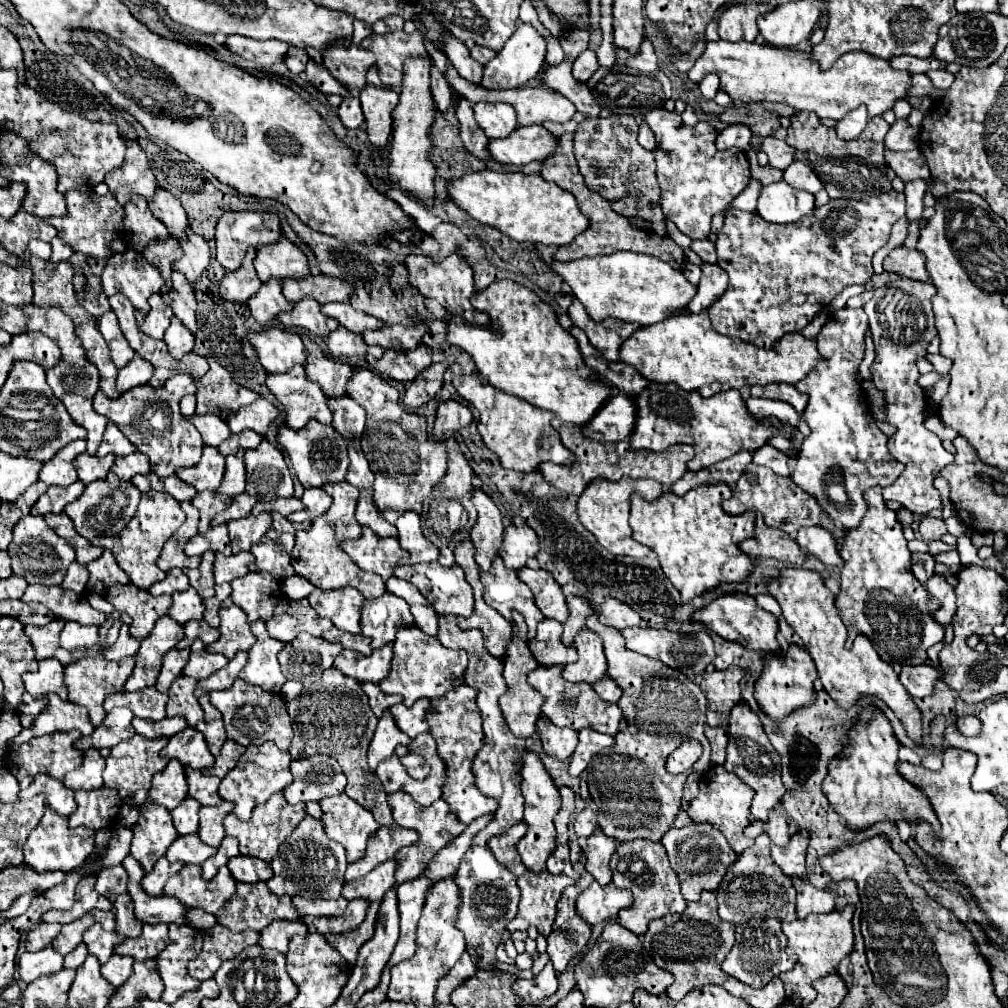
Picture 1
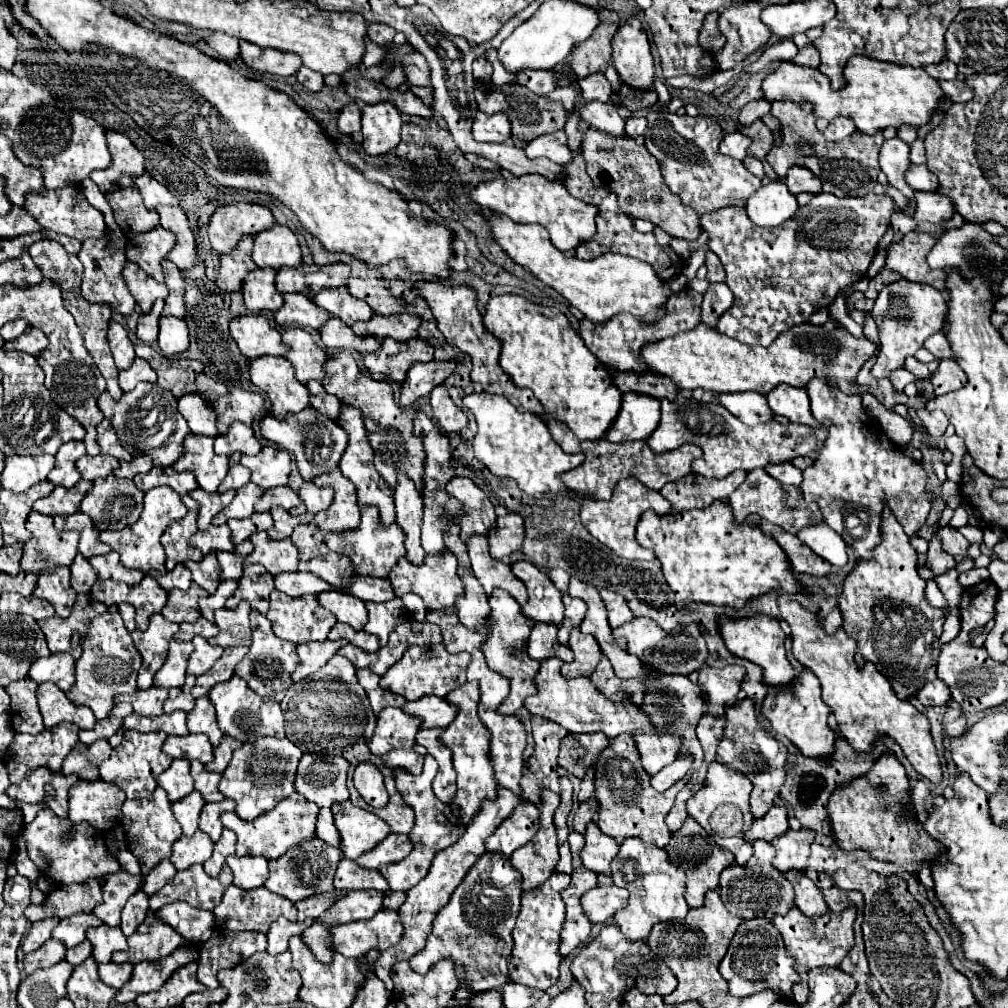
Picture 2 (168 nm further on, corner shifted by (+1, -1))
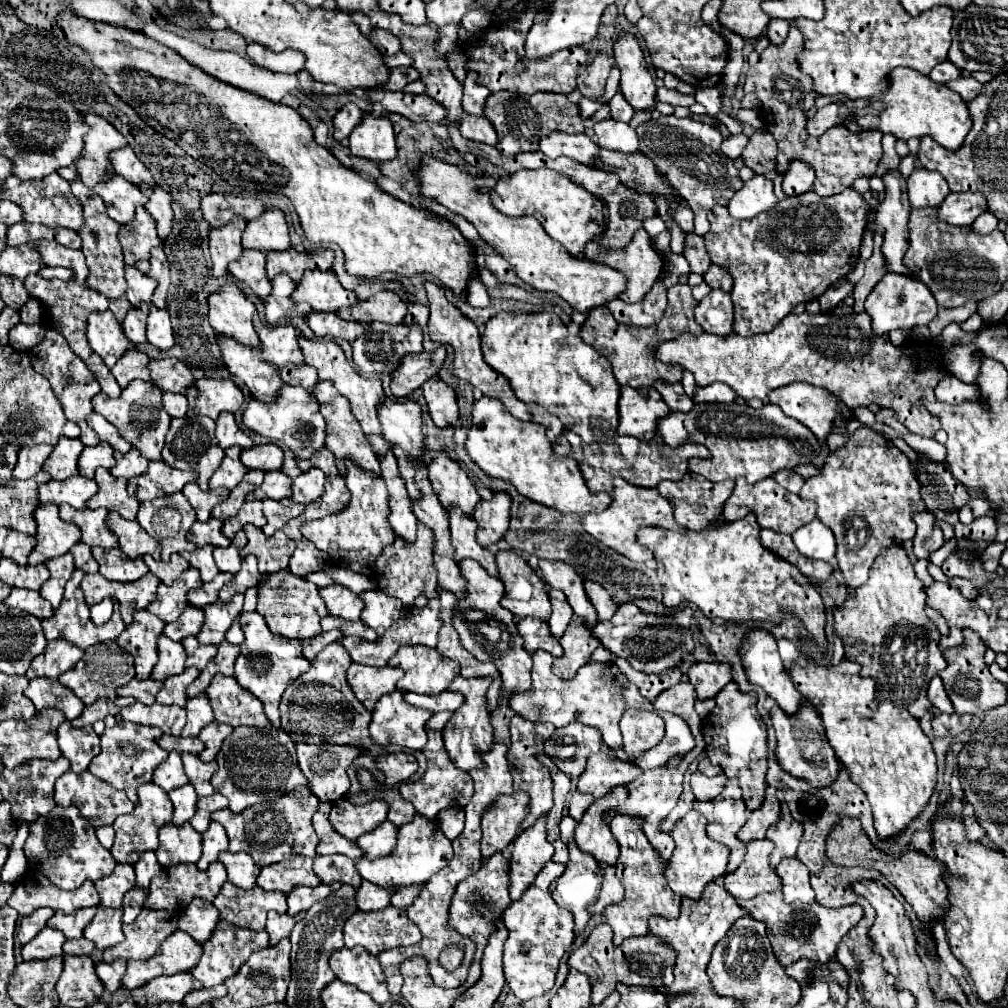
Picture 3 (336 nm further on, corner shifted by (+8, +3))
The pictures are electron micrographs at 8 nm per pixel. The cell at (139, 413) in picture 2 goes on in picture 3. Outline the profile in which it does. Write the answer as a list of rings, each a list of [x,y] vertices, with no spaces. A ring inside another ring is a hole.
[[[133,381],[121,391],[121,397],[117,397],[117,399],[107,397],[105,393],[95,395],[93,409],[99,415],[103,415],[109,423],[113,423],[117,427],[119,435],[123,435],[133,447],[137,447],[145,459],[159,461],[161,449],[165,445],[165,435],[167,435],[169,423],[171,423],[169,413],[165,411],[165,407],[161,407],[161,395],[163,393],[157,387],[153,387],[153,383]]]

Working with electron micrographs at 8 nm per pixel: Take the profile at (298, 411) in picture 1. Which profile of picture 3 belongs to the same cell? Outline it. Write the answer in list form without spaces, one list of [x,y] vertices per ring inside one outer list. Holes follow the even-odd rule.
[[[219,335],[219,345],[227,369],[249,387],[253,397],[261,403],[273,403],[277,391],[285,385],[281,383],[279,367],[265,363],[261,359],[261,349],[245,347],[229,337]]]

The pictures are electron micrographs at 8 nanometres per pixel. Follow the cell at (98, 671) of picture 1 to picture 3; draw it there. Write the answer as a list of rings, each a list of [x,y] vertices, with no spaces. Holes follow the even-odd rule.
[[[115,639],[113,641],[101,641],[93,647],[85,649],[85,655],[81,661],[67,671],[65,675],[59,677],[59,683],[69,687],[85,705],[95,703],[97,699],[115,699],[117,687],[123,687],[129,683],[129,679],[135,677],[135,667],[133,667],[133,655],[129,655]]]

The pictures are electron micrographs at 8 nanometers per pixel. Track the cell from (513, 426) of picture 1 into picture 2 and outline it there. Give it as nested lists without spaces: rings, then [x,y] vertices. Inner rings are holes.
[[[486,391],[466,395],[464,405],[474,413],[478,423],[478,433],[474,437],[474,455],[490,469],[492,475],[514,479],[528,495],[550,493],[562,497],[576,497],[574,493],[568,493],[568,489],[560,481],[560,473],[582,465],[584,455],[564,453],[560,445],[552,439],[546,423],[540,417],[518,411],[512,403],[508,403],[508,399]]]

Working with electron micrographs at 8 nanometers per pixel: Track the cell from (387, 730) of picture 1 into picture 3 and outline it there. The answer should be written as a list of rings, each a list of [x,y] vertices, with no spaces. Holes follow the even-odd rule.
[[[395,691],[393,695],[385,695],[375,703],[369,733],[381,747],[399,745],[417,751],[427,743],[423,727],[429,717],[429,711],[405,703],[403,693]]]

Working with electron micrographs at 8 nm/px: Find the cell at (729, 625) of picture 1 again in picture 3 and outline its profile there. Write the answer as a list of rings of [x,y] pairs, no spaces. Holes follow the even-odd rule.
[[[763,629],[749,631],[749,633],[743,637],[743,641],[741,641],[739,655],[741,655],[743,667],[745,667],[745,671],[747,671],[749,683],[759,685],[769,697],[773,697],[773,699],[779,703],[779,707],[781,707],[785,713],[789,713],[789,715],[797,713],[799,703],[801,703],[801,695],[797,695],[797,689],[793,687],[793,681],[789,679],[789,673],[785,671],[785,667],[783,667],[783,663],[781,663],[775,637],[773,637],[769,631],[763,631]]]

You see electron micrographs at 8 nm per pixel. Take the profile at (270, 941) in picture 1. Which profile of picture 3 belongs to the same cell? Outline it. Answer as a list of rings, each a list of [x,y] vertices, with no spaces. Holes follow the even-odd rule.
[[[269,911],[269,913],[267,913],[267,925],[265,925],[265,931],[271,935],[269,945],[273,947],[273,945],[277,945],[283,937],[289,937],[291,929],[295,927],[295,923],[297,923],[299,919],[304,919],[305,915],[306,911],[302,911],[298,915],[295,915],[295,917],[279,915],[279,913],[275,913],[275,911]]]

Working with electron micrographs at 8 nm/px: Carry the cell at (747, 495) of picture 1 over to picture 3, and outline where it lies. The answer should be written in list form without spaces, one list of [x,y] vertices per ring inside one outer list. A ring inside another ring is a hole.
[[[737,479],[735,489],[731,497],[727,499],[723,507],[723,517],[727,521],[737,521],[743,519],[747,513],[755,513],[757,523],[761,527],[769,527],[781,533],[793,533],[797,527],[811,523],[815,519],[815,503],[813,501],[803,501],[799,495],[785,491],[775,479],[761,479],[761,483],[747,483],[747,479]]]

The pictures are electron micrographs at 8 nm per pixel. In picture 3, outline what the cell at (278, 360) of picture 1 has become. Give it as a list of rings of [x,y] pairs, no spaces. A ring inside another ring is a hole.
[[[225,285],[219,293],[209,297],[209,323],[219,335],[229,335],[247,347],[261,347],[253,327],[255,305],[243,295],[237,285]]]

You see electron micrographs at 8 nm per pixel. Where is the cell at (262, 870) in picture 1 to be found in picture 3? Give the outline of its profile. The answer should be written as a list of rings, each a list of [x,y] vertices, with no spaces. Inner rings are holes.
[[[223,851],[219,855],[219,861],[227,869],[229,883],[233,883],[235,887],[241,887],[241,889],[251,889],[255,885],[255,879],[261,869],[257,867],[257,863],[253,863],[253,859],[249,859],[249,855]]]

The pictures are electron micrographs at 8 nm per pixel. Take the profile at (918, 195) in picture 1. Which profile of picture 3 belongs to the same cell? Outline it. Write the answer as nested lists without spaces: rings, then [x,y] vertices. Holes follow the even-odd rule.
[[[949,193],[941,207],[937,207],[937,217],[951,225],[971,225],[981,213],[985,213],[987,201],[981,193]]]

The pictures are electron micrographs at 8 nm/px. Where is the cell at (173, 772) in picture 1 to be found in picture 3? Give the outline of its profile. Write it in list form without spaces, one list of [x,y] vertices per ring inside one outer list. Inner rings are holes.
[[[177,751],[169,753],[169,757],[157,767],[157,771],[153,773],[153,783],[159,785],[165,791],[177,789],[187,785],[187,775],[183,771],[183,763],[181,763],[181,755]]]

